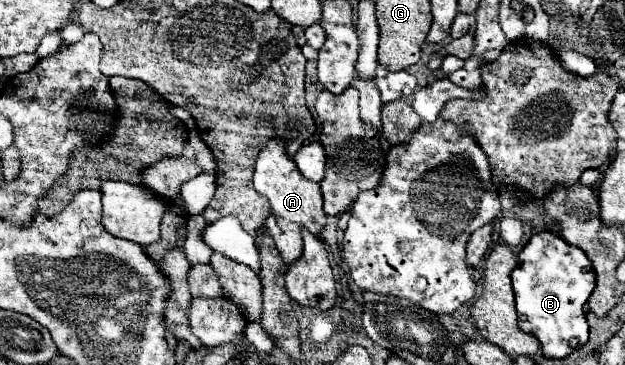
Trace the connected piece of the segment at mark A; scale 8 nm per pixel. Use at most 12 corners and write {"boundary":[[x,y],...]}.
{"boundary":[[280,139],[260,151],[254,189],[270,201],[266,229],[290,265],[300,229],[326,225],[320,185]]}

